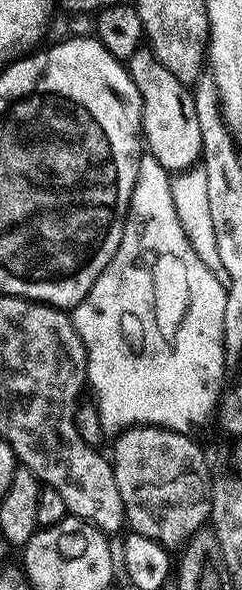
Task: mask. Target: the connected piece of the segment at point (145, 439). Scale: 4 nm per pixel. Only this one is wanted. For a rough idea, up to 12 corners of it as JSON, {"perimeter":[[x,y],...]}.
{"perimeter":[[130,425],[111,464],[128,528],[170,551],[214,486],[190,434]]}

